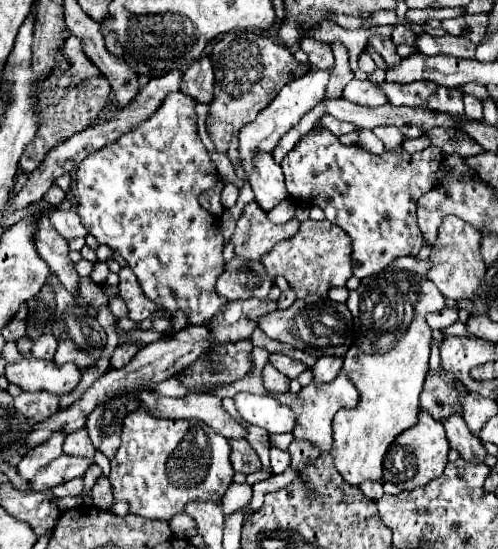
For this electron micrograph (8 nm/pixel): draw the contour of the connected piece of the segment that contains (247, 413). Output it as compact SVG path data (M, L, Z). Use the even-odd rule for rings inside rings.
M238 393L234 397L238 413L252 425L264 427L268 433L288 433L294 429L294 413L288 405L278 403L270 395Z

